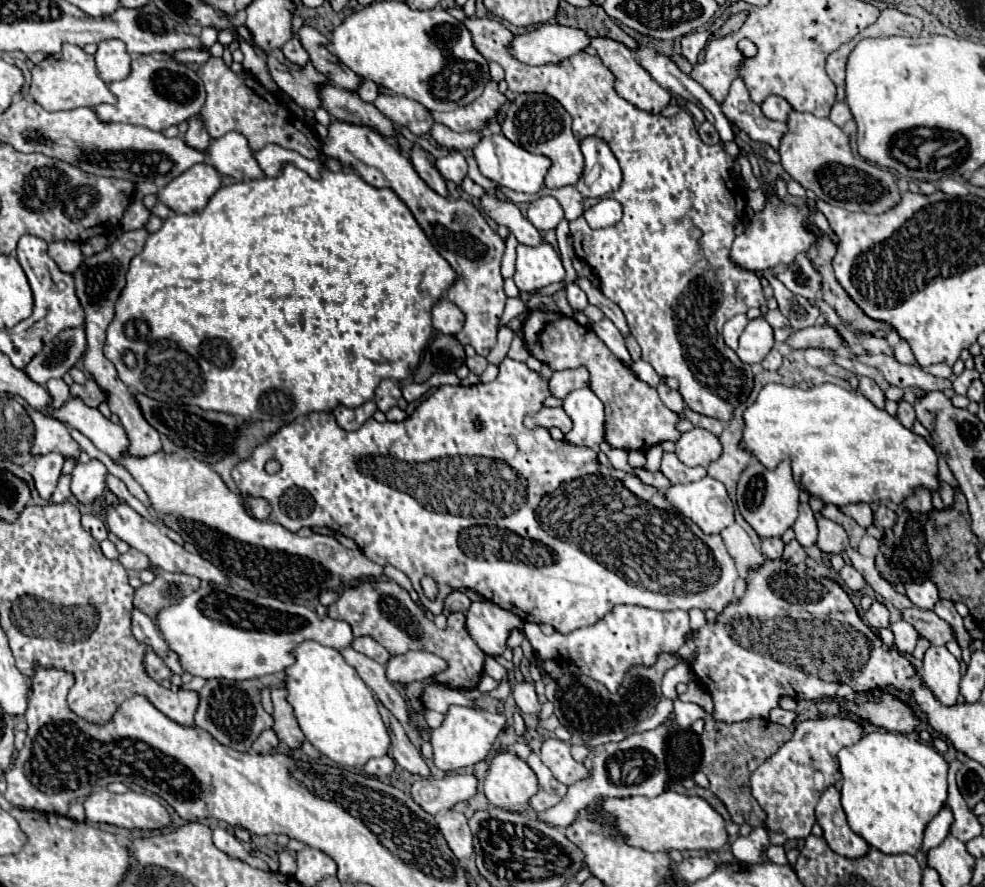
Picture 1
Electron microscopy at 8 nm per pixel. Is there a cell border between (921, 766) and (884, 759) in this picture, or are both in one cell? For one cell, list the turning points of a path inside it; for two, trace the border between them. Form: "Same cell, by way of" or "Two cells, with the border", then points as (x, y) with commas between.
Same cell, by way of (916, 756)

